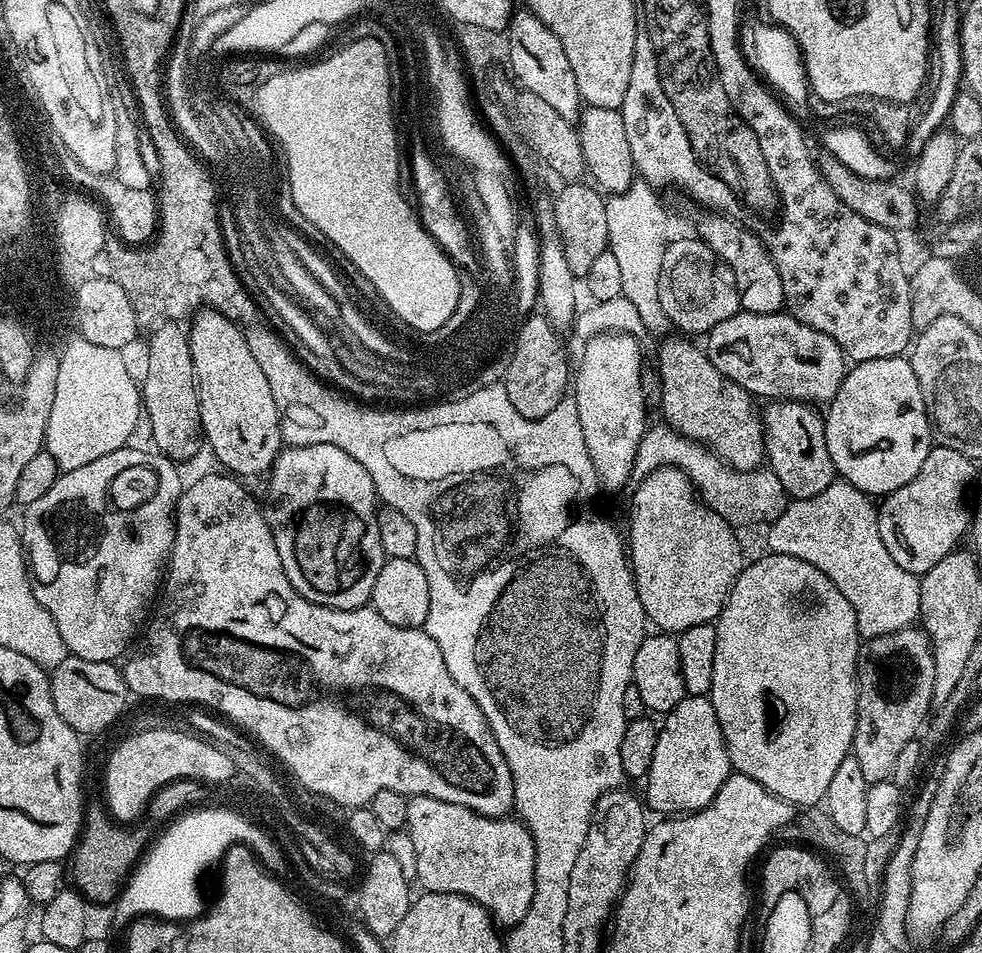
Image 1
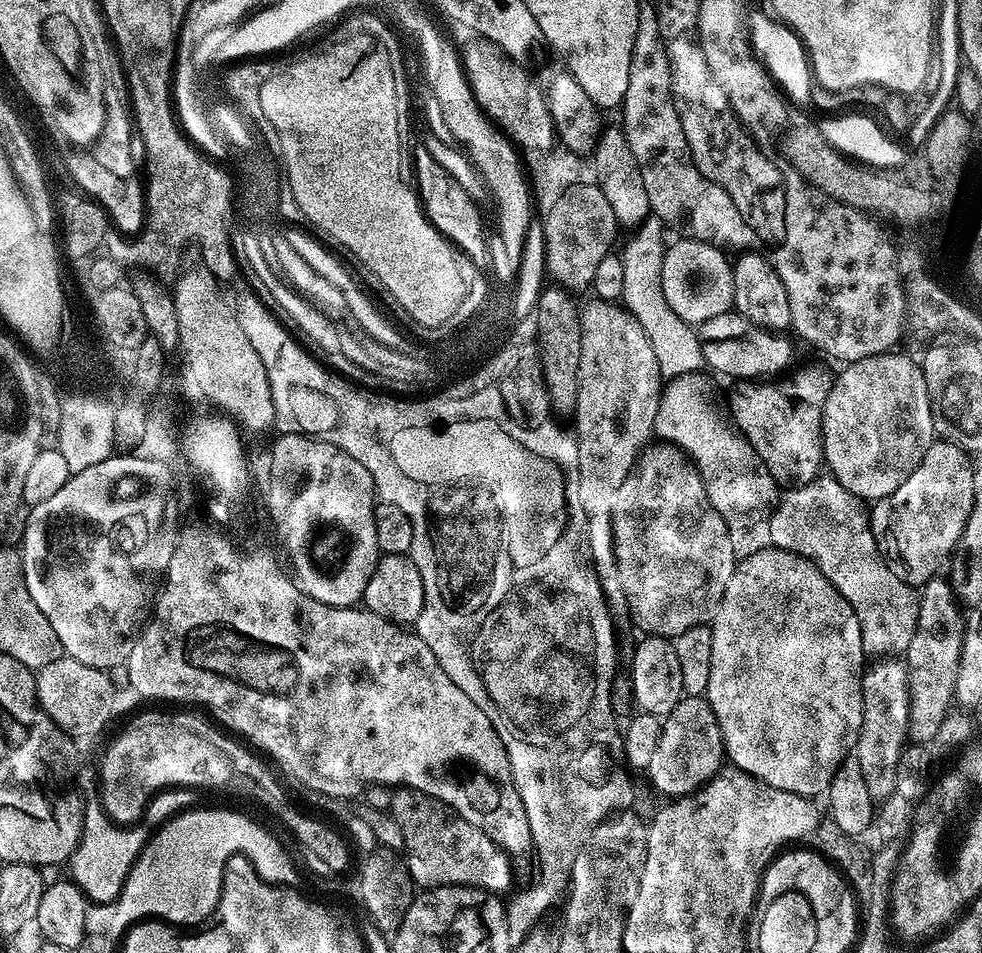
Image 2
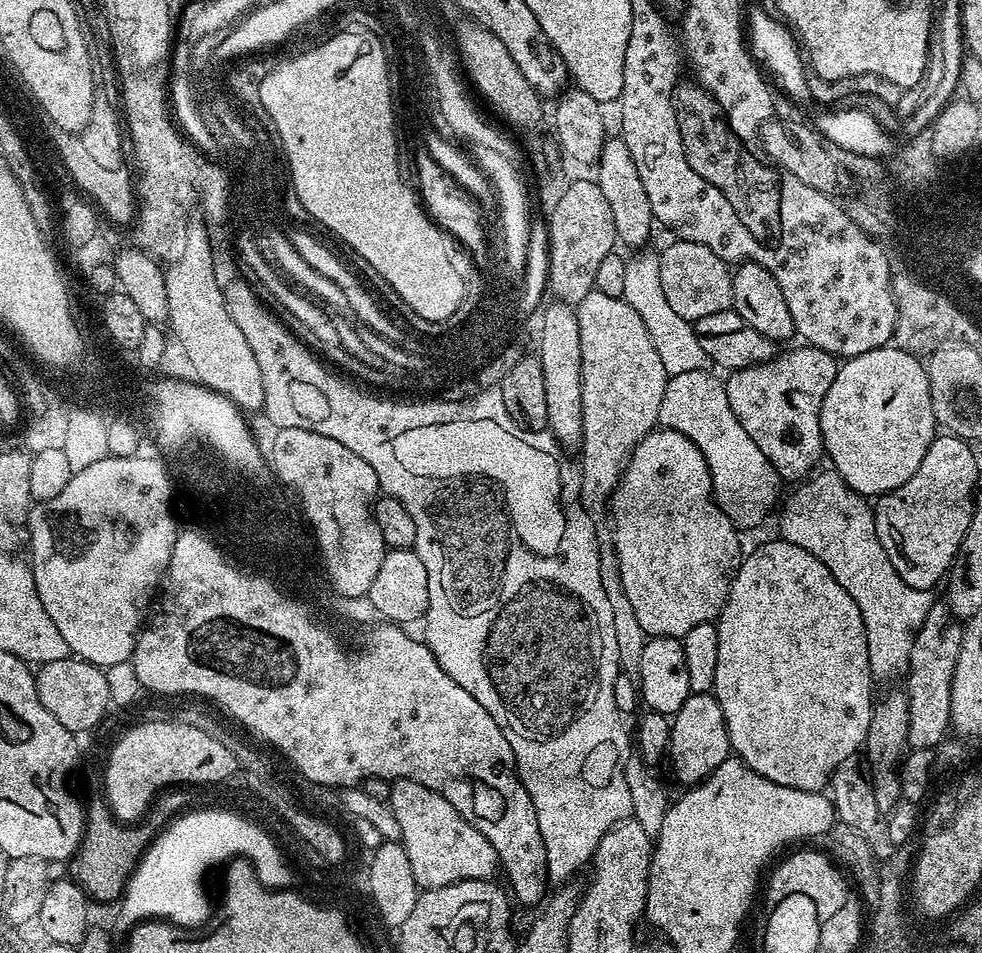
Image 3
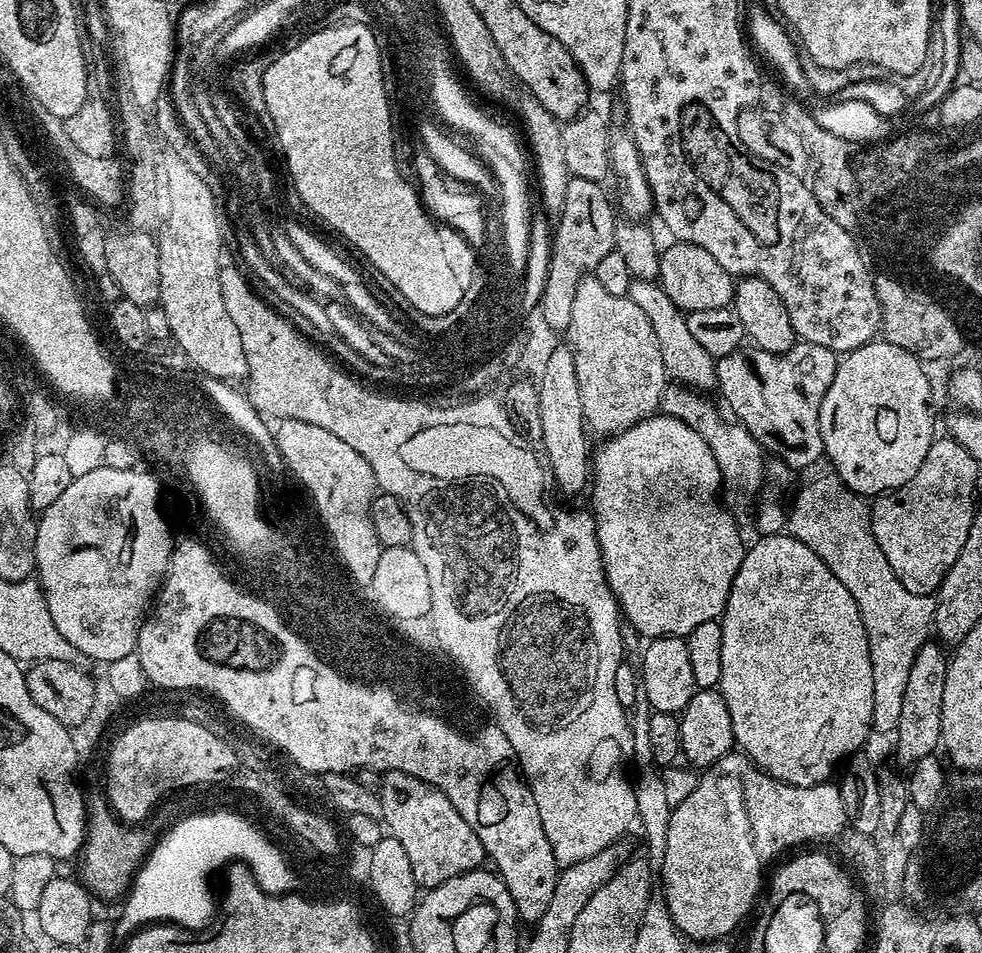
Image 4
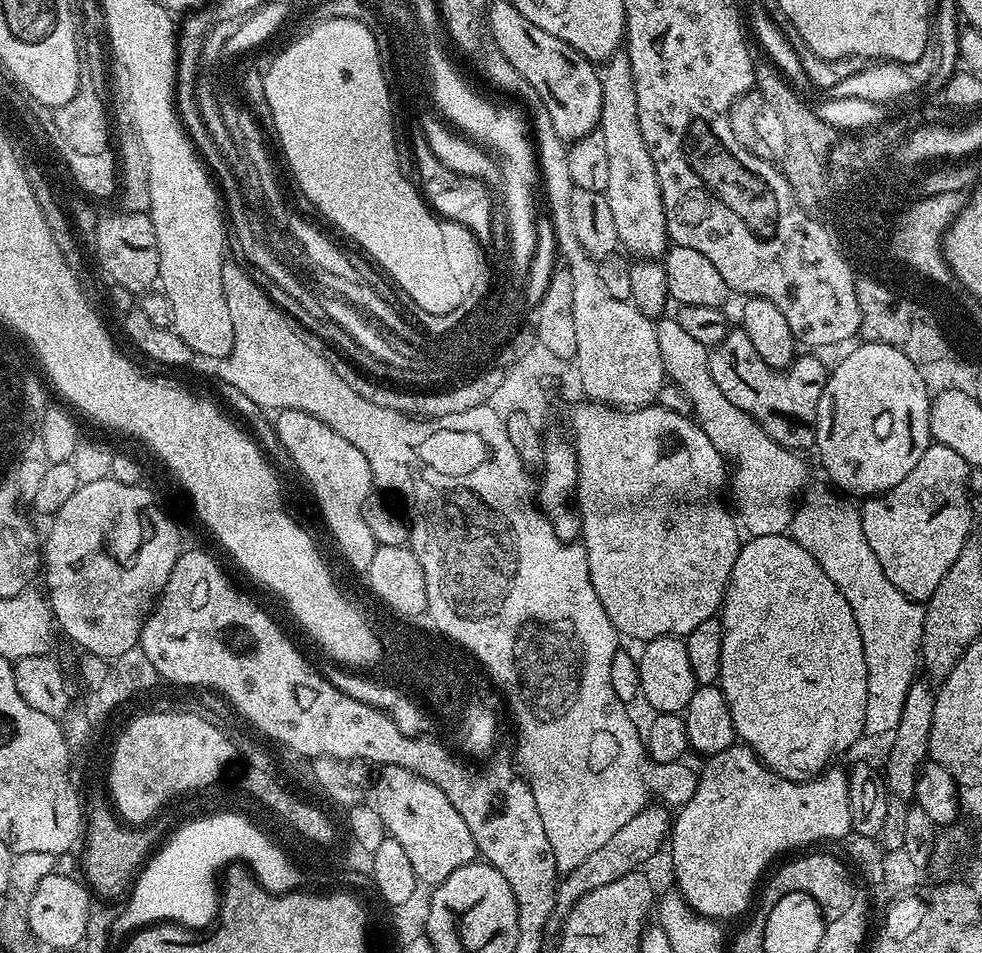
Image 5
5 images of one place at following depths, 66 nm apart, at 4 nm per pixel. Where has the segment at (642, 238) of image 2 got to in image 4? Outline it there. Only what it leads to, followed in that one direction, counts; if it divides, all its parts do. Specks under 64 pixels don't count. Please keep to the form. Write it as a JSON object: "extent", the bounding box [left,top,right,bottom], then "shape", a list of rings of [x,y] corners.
{"extent":[627,279,716,393],"shape":[[[633,279],[627,296],[641,308],[646,318],[650,318],[654,338],[658,338],[658,350],[662,350],[665,377],[685,388],[711,393],[716,388],[716,360],[706,354],[706,350],[702,350],[701,344],[694,339],[694,334],[690,334],[690,329],[686,327],[685,313],[674,306],[674,302],[670,302],[668,295],[655,281]]]}

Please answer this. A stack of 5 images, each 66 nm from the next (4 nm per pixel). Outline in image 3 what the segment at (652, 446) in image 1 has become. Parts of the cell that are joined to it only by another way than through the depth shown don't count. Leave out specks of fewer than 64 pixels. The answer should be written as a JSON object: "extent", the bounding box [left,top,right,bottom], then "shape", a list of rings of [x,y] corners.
{"extent":[658,368,782,530],"shape":[[[699,368],[679,376],[678,384],[680,388],[669,386],[664,392],[662,406],[658,406],[659,427],[682,434],[702,453],[712,479],[712,495],[716,497],[716,505],[724,511],[726,518],[730,518],[734,527],[737,530],[758,527],[767,518],[768,511],[777,507],[776,495],[780,492],[780,484],[782,485],[781,477],[776,475],[766,454],[758,450],[754,438],[750,438],[750,434],[742,430],[742,422],[738,422],[734,410],[730,410],[730,398],[726,398],[724,380],[721,377],[711,376],[708,370]]]}

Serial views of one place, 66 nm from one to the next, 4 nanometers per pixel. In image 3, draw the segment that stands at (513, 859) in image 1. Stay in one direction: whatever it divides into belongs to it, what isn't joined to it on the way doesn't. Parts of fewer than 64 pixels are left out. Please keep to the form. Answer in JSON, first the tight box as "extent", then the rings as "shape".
{"extent":[387,780,498,890],"shape":[[[413,780],[391,781],[387,804],[398,818],[399,843],[404,845],[414,870],[416,887],[420,890],[441,888],[463,880],[492,880],[498,872],[494,846],[442,794]]]}

